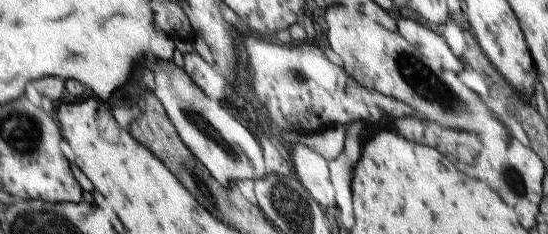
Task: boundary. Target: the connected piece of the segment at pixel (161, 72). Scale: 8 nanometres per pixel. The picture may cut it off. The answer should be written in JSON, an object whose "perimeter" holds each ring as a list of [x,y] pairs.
{"perimeter":[[[159,57],[157,68],[157,96],[163,101],[173,122],[178,126],[183,140],[196,154],[196,158],[207,167],[224,186],[230,187],[237,180],[259,180],[267,175],[264,154],[260,142],[240,124],[223,102],[209,98],[192,79],[185,68],[173,61],[165,62]]]}

